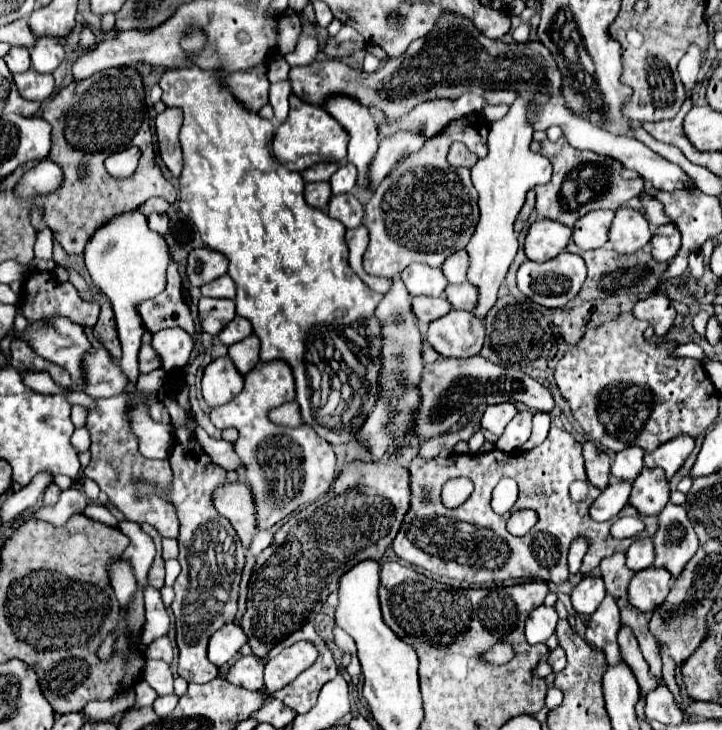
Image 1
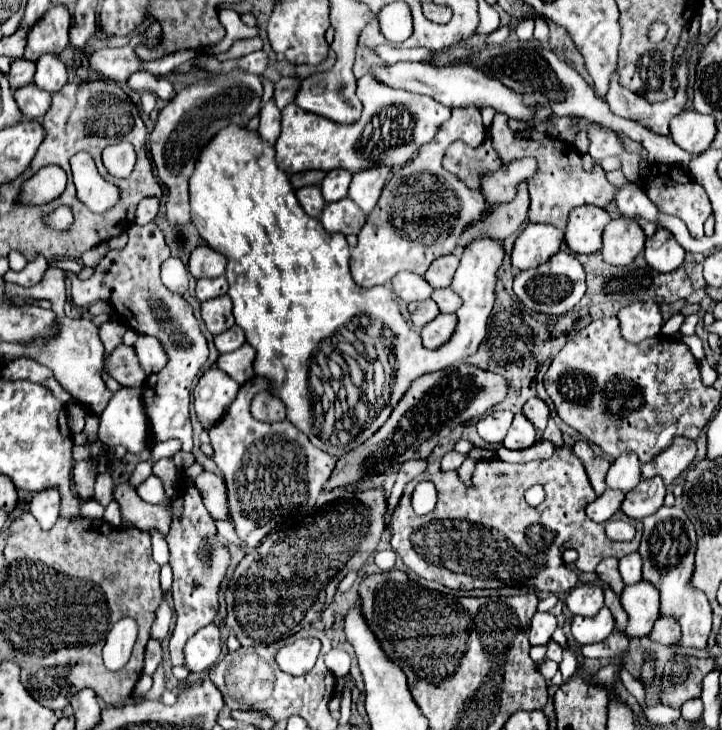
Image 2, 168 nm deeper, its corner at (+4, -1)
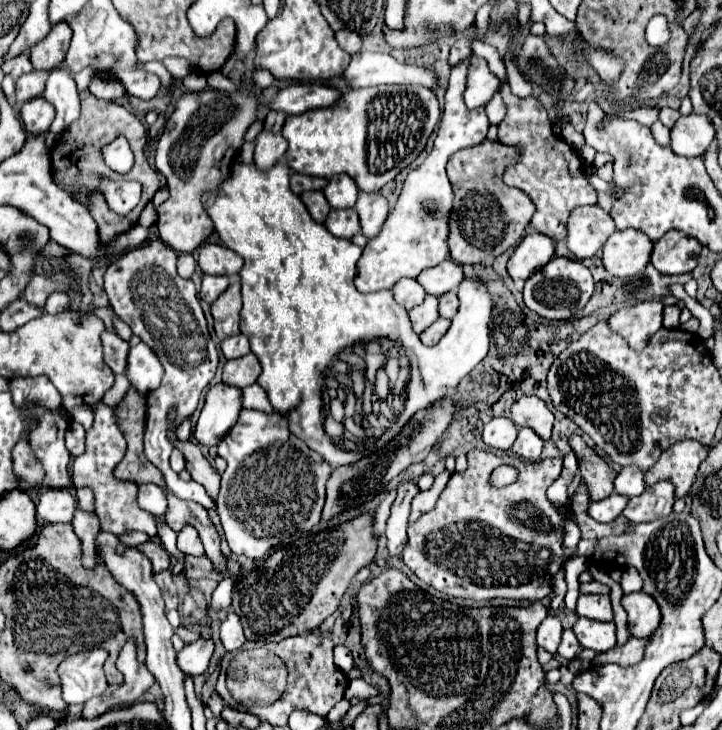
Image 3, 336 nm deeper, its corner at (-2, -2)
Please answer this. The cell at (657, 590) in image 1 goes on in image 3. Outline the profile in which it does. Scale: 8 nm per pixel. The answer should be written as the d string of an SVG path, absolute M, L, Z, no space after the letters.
M646 592L626 594L622 598L622 606L628 612L628 630L632 636L650 638L650 634L660 626L658 604Z

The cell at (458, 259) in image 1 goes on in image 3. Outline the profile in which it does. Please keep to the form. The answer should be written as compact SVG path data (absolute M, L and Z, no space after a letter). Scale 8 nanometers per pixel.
M444 260L438 266L420 272L416 276L416 280L426 290L426 294L442 296L442 294L458 288L460 282L464 280L464 274L462 274L462 268L458 264L454 264L452 260Z

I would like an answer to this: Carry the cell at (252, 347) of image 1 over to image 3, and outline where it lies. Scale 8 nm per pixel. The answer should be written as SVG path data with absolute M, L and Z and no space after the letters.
M250 352L250 354L246 354L244 358L236 358L236 360L228 360L228 362L226 362L222 382L228 384L228 386L246 388L246 386L254 384L258 376L260 376L260 362L258 362L258 358Z

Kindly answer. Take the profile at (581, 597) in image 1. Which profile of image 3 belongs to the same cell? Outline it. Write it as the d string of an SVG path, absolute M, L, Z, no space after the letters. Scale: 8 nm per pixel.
M584 594L576 602L576 614L600 622L610 622L614 618L610 596L594 596L594 594Z

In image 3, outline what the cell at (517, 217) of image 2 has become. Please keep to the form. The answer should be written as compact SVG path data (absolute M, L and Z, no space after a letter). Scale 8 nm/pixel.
M484 140L476 146L458 150L448 160L446 172L454 188L454 204L448 222L448 248L454 260L462 264L480 264L486 258L500 256L520 242L536 206L522 190L508 188L502 182L506 166L510 162L516 162L518 156L520 150L516 146Z

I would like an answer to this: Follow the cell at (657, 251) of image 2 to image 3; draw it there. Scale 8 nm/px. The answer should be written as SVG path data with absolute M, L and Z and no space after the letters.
M666 232L652 252L652 264L662 274L686 274L692 272L698 264L700 242L684 232Z

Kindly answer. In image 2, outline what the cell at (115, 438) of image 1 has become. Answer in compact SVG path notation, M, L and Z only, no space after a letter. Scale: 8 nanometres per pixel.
M156 475L148 477L142 485L138 485L136 492L142 501L148 501L148 503L154 503L154 505L170 507L170 503L172 503L172 499L166 497L164 485L162 485L162 481Z

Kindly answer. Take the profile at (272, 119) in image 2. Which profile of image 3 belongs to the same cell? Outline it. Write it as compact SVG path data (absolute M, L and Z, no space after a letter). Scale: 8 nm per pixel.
M262 132L256 138L256 150L254 150L254 166L258 170L270 170L276 166L278 160L284 158L284 152L288 148L288 142L282 134L274 132Z

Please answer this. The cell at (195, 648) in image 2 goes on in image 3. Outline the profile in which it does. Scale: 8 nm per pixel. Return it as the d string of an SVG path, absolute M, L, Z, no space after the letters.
M198 640L194 644L184 646L178 656L176 656L176 664L178 668L188 674L188 676L198 676L208 668L210 656L214 652L214 642L212 640Z

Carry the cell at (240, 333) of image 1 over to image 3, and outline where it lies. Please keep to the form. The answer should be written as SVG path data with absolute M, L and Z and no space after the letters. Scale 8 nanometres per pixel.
M238 334L234 338L228 338L222 342L222 352L228 360L232 358L242 358L250 352L250 344L248 344L248 338L244 334Z

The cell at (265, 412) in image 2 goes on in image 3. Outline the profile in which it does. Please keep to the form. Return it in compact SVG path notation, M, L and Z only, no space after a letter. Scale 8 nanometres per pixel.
M246 386L242 390L242 406L244 408L254 408L254 410L262 410L262 412L274 412L274 408L270 406L270 400L266 396L266 392L258 386Z

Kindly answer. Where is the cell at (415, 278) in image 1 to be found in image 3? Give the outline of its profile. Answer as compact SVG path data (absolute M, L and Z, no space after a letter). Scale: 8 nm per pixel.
M402 278L396 282L396 286L392 288L392 294L394 294L394 300L404 306L406 310L422 304L426 292L422 290L422 286L418 286L418 282L414 278Z

